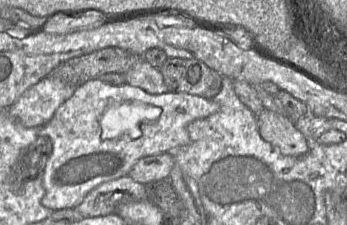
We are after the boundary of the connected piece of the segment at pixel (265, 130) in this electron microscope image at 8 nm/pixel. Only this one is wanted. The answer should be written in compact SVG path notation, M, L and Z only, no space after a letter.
M264 109L256 115L261 137L286 156L301 156L308 152L308 140L287 116Z

